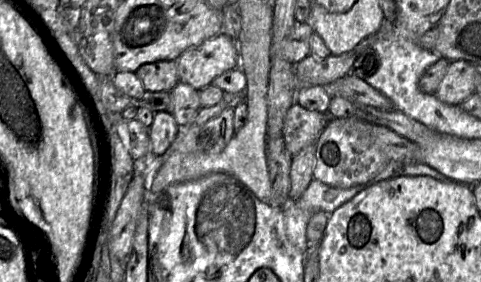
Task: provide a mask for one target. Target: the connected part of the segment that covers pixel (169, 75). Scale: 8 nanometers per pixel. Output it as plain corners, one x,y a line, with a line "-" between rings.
164,60
141,65
135,72
145,91
171,91
178,83
175,60

